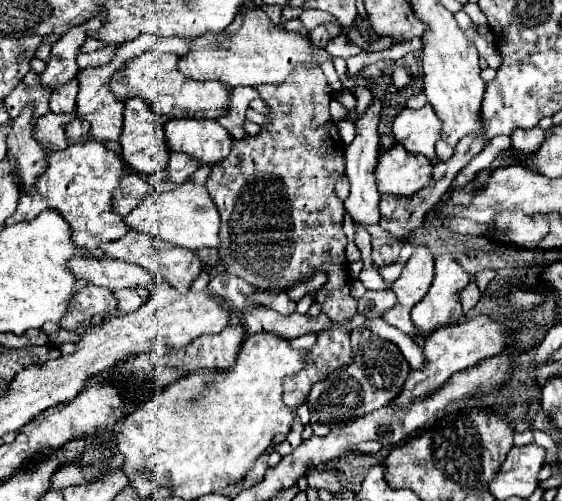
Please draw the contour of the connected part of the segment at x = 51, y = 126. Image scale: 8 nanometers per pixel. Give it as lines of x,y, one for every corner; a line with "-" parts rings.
45,113
43,117
37,119
35,123
35,137
39,143
47,145
49,149
65,149
67,139
65,139
65,123
69,123
75,117
73,113

